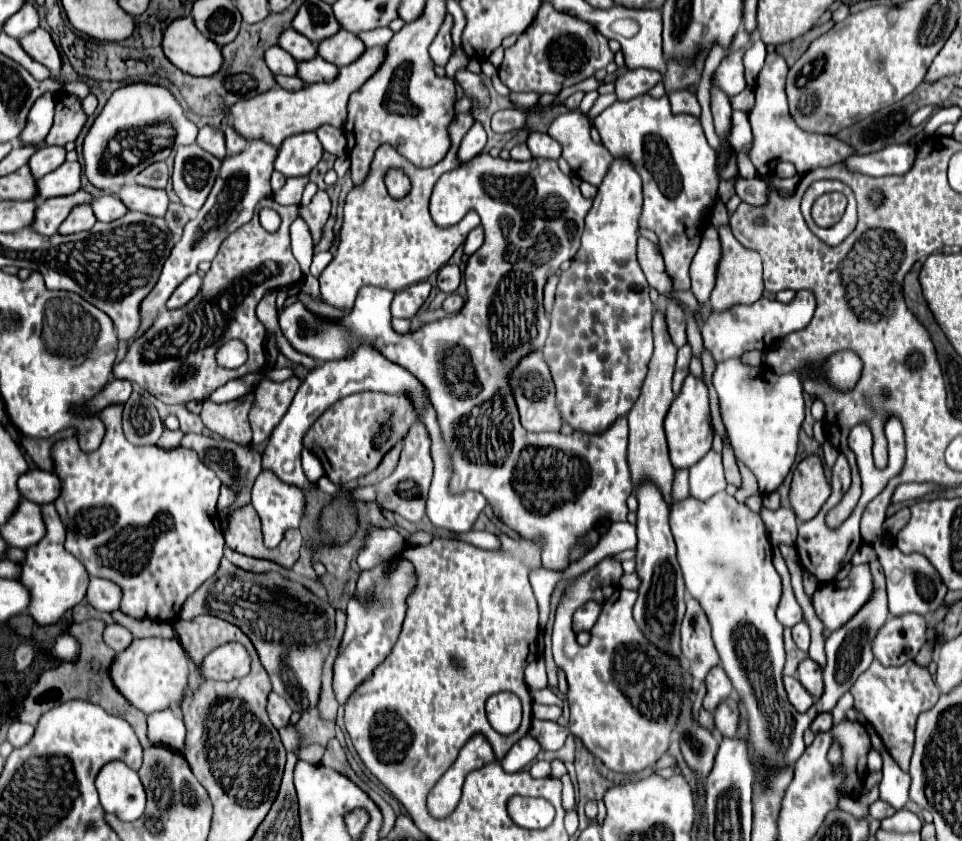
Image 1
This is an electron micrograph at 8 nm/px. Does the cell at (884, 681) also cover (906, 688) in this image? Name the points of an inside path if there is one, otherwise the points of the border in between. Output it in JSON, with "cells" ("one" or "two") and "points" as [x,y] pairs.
{"cells":"one","points":[[902,693]]}

